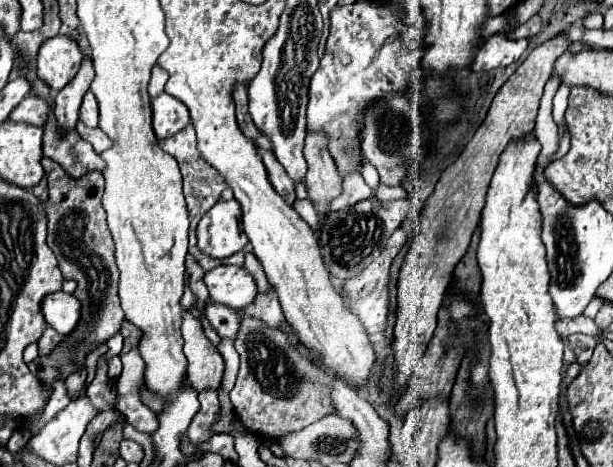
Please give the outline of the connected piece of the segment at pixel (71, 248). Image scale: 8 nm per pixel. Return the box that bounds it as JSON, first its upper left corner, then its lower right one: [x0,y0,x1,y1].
[28,158,126,384]

